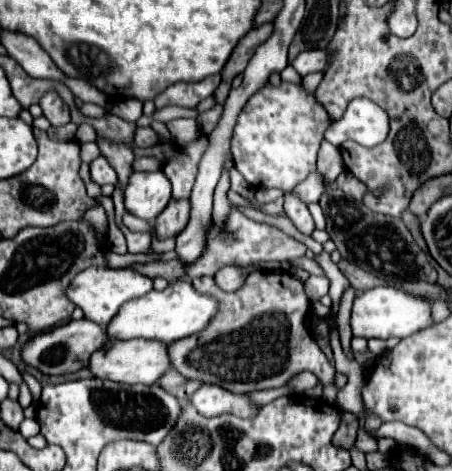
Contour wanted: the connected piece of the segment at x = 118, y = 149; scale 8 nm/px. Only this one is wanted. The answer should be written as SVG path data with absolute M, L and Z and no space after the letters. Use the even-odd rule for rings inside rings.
M97 140L97 144L99 144L99 148L101 148L101 154L103 154L103 156L109 160L109 164L115 168L121 186L125 186L129 174L133 172L131 162L135 160L131 148L125 146L125 144L113 144L113 142L109 144L107 140Z

